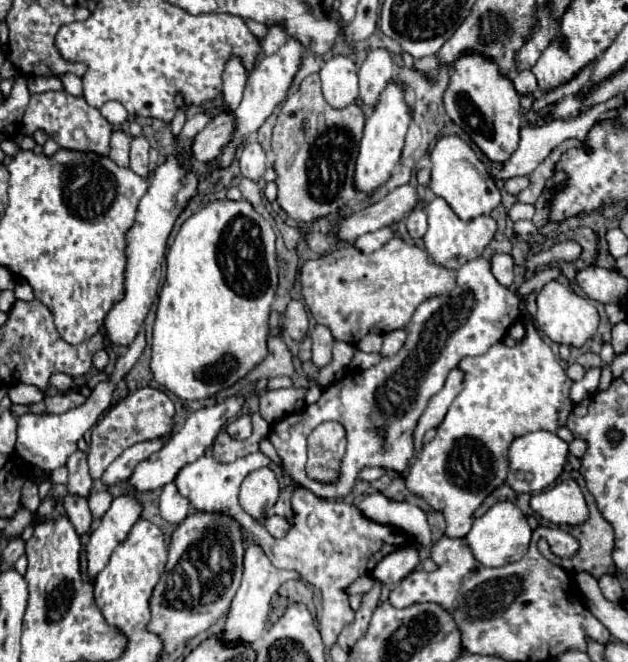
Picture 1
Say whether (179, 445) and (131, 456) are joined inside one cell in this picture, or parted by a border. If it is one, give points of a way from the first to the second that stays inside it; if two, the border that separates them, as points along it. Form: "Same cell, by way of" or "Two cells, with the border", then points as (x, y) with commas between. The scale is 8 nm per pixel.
Two cells, with the border (127, 480), (131, 476), (133, 469), (141, 461), (148, 459), (153, 453), (160, 451), (171, 440), (171, 435)

